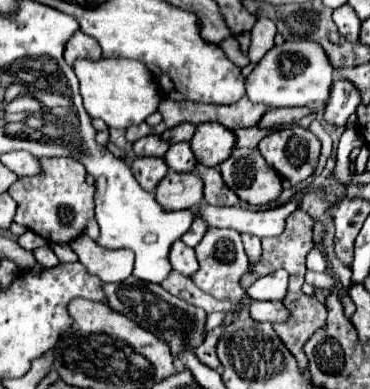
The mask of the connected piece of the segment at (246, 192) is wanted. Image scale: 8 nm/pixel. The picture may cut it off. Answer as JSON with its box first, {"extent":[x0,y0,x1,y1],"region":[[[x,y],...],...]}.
{"extent":[218,149,282,205],"region":[[[234,149],[218,167],[226,185],[250,205],[266,205],[280,197],[282,179],[258,149]]]}

